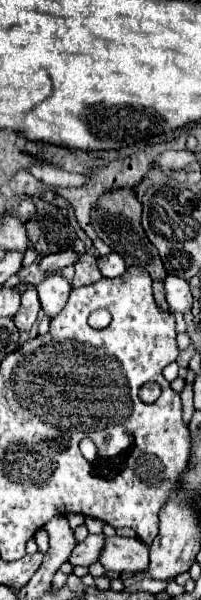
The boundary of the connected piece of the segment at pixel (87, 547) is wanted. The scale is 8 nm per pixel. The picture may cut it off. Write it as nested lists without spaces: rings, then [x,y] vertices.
[[[90,534],[84,542],[76,544],[76,548],[72,550],[68,562],[72,566],[90,566],[90,564],[98,562],[102,546],[104,546],[104,534],[100,534],[100,536]]]

